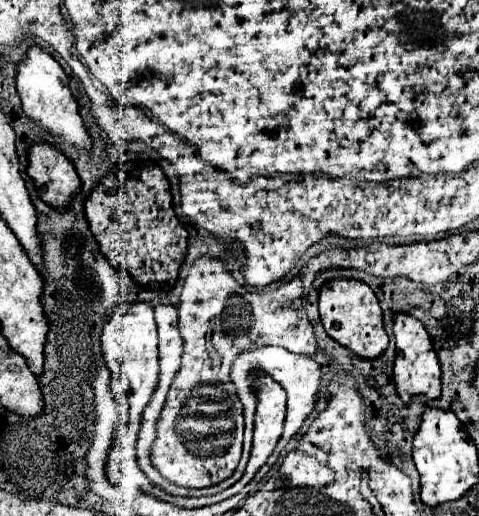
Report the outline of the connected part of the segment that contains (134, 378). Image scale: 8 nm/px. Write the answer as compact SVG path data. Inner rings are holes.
M147 302L133 304L127 308L127 312L123 316L121 316L119 308L115 308L115 312L109 316L109 322L103 326L101 348L103 348L103 356L107 360L107 366L111 370L111 376L127 376L127 380L129 380L129 386L131 386L131 396L127 392L127 398L131 404L129 422L133 424L133 432L139 432L141 414L147 408L147 404L151 402L151 396L159 382L157 324L153 318L153 308ZM113 348L121 348L121 350L117 350L117 354L113 356Z

